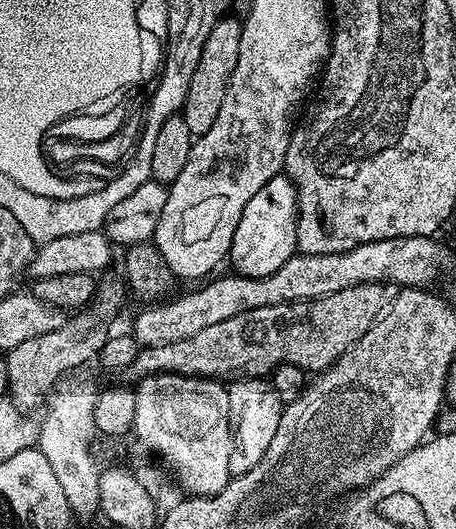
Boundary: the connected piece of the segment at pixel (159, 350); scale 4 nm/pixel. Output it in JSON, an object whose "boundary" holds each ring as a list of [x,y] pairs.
{"boundary":[[[361,283],[355,287],[344,289],[340,293],[332,293],[328,297],[320,297],[319,299],[309,299],[308,301],[300,301],[299,303],[281,303],[280,305],[264,305],[260,309],[248,309],[248,313],[236,313],[236,317],[227,317],[225,321],[219,321],[216,325],[207,325],[206,328],[200,329],[200,333],[195,333],[193,337],[184,337],[184,341],[172,341],[168,345],[156,345],[155,347],[143,347],[138,352],[136,361],[132,361],[132,365],[128,365],[125,369],[125,378],[131,381],[147,379],[149,375],[197,375],[200,379],[216,379],[222,381],[233,381],[235,379],[257,379],[266,377],[273,372],[274,368],[287,363],[288,365],[296,365],[300,370],[307,373],[321,373],[334,364],[345,351],[360,337],[364,337],[364,333],[368,333],[370,326],[378,320],[379,315],[386,310],[386,306],[398,296],[399,288],[393,283]]]}

